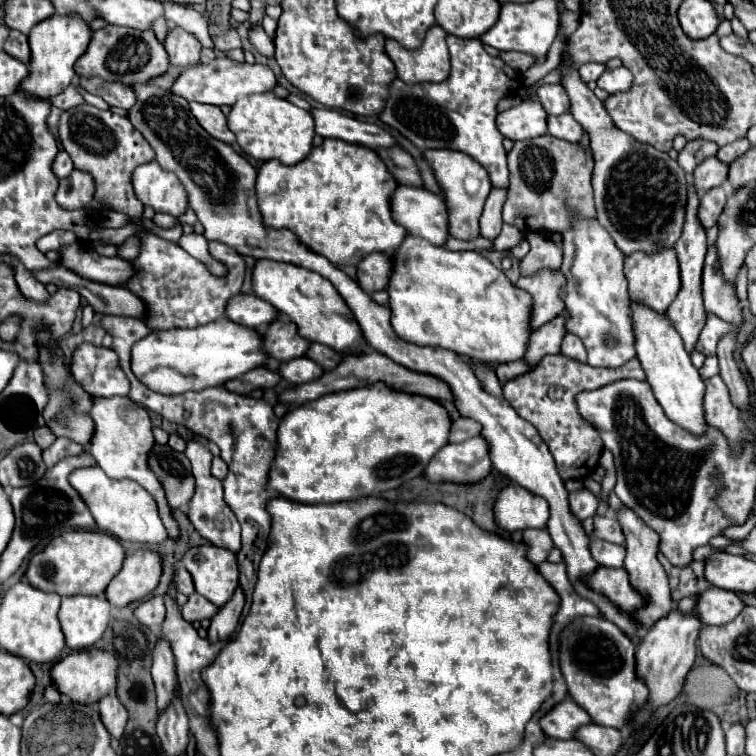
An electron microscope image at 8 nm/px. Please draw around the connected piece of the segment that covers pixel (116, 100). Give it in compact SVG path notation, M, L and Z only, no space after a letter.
M79 78L79 84L87 92L91 92L95 96L101 96L111 106L125 108L125 110L135 106L135 90L131 86L125 86L125 84L119 84L119 82L105 82L101 78L89 78L89 80Z

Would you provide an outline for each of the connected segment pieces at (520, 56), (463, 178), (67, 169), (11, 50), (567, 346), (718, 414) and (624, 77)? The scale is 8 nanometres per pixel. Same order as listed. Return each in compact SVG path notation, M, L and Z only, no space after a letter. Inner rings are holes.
M499 52L499 58L519 72L525 72L533 64L533 56L527 56L523 52Z
M425 150L423 152L437 176L439 186L445 192L445 202L449 208L449 232L461 240L475 240L479 236L479 218L483 212L485 198L491 190L491 180L487 180L487 170L481 164L475 164L471 156L455 150ZM467 178L477 180L477 190L471 194L467 190Z
M59 152L57 154L57 158L55 158L55 162L53 162L53 172L59 176L59 178L65 178L65 176L69 176L71 174L71 170L73 170L73 164L71 164L71 158L67 156L67 152Z
M11 30L7 42L5 42L5 52L17 60L21 60L23 64L29 64L31 60L31 52L29 52L29 40L25 34Z
M567 334L567 336L563 338L561 354L567 356L567 358L571 358L571 360L587 362L587 350L583 348L583 342L581 342L579 336L575 336L575 334Z
M713 376L705 380L705 396L703 396L703 408L707 412L707 422L719 428L729 440L731 446L737 450L739 440L755 440L753 432L747 430L745 422L739 418L739 410L731 404L727 386L719 376Z
M613 68L613 70L605 70L601 74L601 78L597 80L597 86L607 90L609 94L617 94L617 92L627 92L631 90L633 84L633 76L627 68Z

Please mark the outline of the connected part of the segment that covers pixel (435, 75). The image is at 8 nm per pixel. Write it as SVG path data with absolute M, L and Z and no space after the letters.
M431 26L423 44L417 50L403 48L397 40L387 40L385 50L397 68L397 76L407 84L441 82L449 76L447 32L441 26Z

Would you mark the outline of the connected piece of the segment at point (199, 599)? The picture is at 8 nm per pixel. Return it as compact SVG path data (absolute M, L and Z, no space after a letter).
M191 594L189 600L181 606L181 614L187 622L195 622L195 620L203 620L203 618L211 618L215 614L215 610L219 610L215 604L207 602L203 596L199 594Z

